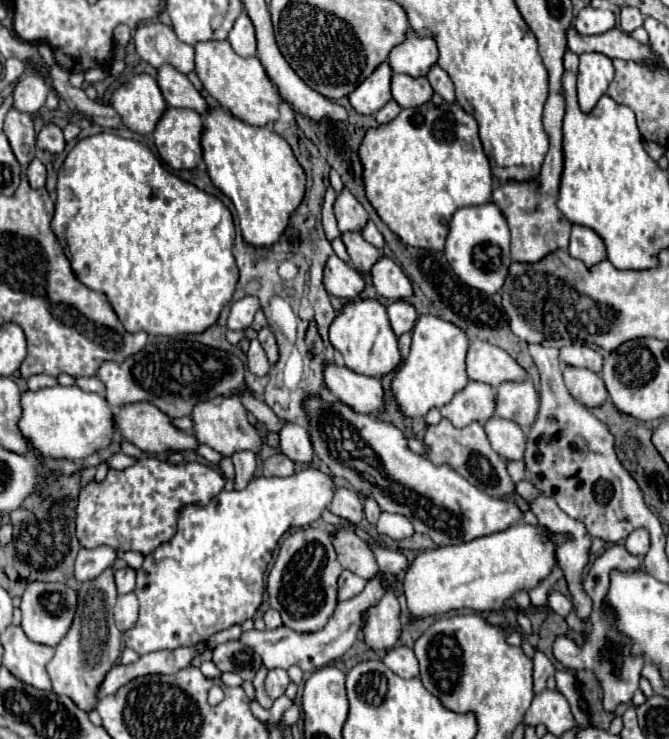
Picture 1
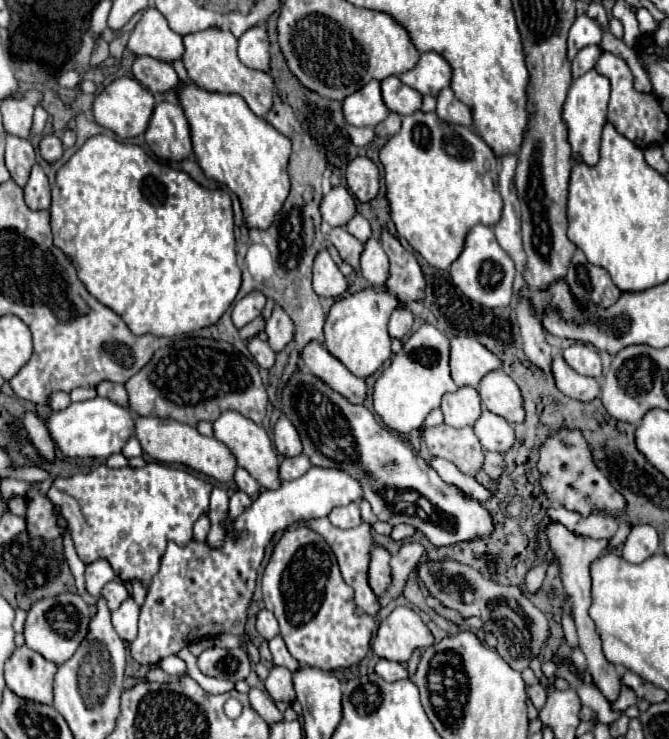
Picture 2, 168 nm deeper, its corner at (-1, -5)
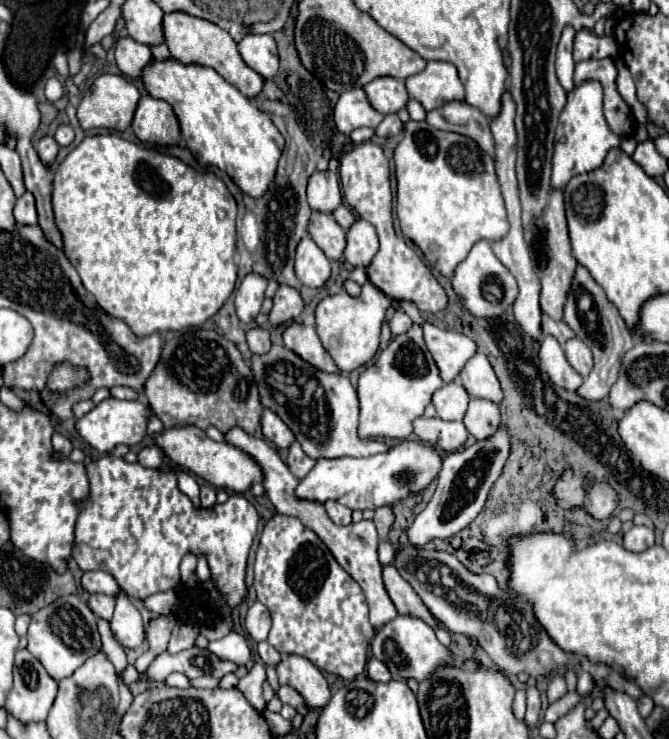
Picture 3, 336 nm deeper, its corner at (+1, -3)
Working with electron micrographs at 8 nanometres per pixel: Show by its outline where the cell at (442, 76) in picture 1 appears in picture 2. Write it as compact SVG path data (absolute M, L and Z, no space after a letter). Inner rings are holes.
M447 86L443 88L443 92L439 92L437 96L437 110L441 120L447 120L447 122L453 122L453 124L465 124L465 126L471 126L473 124L473 118L471 118L471 110L461 104L453 90Z

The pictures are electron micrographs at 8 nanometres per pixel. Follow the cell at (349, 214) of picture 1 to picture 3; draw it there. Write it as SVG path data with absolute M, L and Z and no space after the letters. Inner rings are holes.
M313 172L307 184L307 202L311 210L333 212L341 204L339 178L335 172Z

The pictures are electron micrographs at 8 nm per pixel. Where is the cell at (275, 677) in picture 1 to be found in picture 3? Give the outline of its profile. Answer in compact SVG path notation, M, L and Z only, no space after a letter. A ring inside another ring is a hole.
M281 686L279 688L279 700L283 702L283 704L289 704L289 706L293 706L299 714L307 714L309 712L309 708L307 708L307 704L305 704L305 700L303 700L303 696L295 690L295 688L291 688L291 686Z

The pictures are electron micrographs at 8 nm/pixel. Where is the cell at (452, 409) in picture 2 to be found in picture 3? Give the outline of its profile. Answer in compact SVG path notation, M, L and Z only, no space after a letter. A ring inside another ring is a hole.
M453 380L435 392L431 402L437 408L437 416L441 420L461 420L469 404L469 394L459 380Z

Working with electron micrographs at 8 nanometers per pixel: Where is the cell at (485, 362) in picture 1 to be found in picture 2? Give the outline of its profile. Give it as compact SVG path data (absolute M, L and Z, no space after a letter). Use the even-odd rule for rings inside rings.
M451 338L451 376L457 386L479 388L479 380L483 380L483 376L487 376L487 372L493 370L503 370L503 362L481 342L473 338Z

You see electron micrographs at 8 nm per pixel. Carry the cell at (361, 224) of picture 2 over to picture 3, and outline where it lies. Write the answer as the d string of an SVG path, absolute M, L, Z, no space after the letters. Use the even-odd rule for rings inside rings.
M343 204L337 206L331 214L333 214L333 218L337 220L337 224L339 224L341 228L345 228L345 230L355 222L355 214L353 214L347 206L343 206Z

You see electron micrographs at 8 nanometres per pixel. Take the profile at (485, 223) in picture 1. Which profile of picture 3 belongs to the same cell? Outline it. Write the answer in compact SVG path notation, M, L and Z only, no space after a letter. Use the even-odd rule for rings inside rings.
M479 240L469 256L457 266L453 278L453 290L457 292L461 304L475 316L475 318L491 318L501 316L517 298L517 282L513 274L495 258L491 244L487 240Z

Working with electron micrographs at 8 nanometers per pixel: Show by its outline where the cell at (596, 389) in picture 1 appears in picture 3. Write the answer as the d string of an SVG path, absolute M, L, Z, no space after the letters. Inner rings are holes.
M543 336L539 344L541 344L539 360L541 360L543 368L547 370L551 382L555 386L561 386L565 390L575 392L581 386L583 378L573 370L573 366L569 366L561 344L553 336Z

